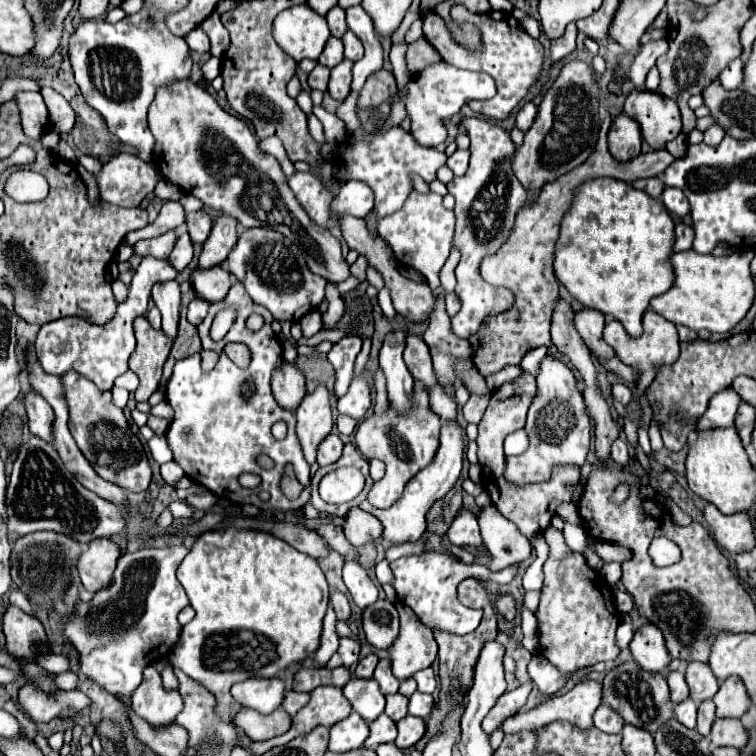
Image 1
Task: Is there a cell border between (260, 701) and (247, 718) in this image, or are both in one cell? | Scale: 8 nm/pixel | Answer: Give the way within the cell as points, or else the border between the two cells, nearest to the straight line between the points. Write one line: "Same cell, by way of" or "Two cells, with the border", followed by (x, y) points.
Two cells, with the border (241, 707), (254, 709), (255, 711), (258, 711), (262, 714), (272, 713), (273, 711), (276, 711), (279, 707), (281, 707)

